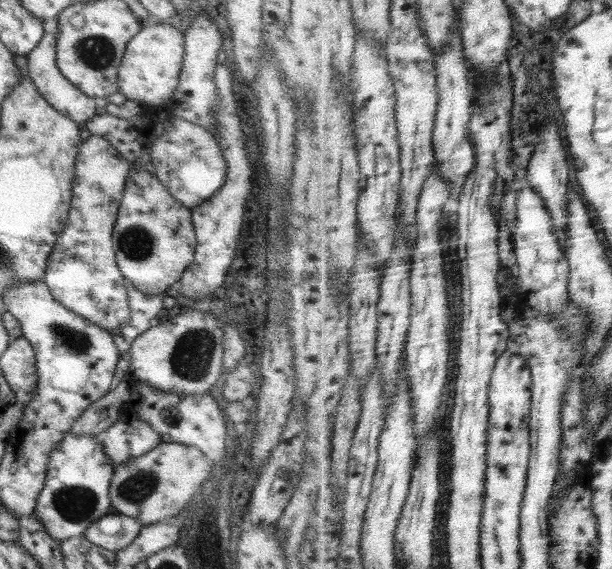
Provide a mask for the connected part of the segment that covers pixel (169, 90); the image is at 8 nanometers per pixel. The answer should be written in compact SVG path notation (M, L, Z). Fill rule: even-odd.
M159 23L147 25L127 44L127 50L118 68L118 91L141 104L164 107L171 103L174 90L178 87L184 58L184 34L172 25Z

